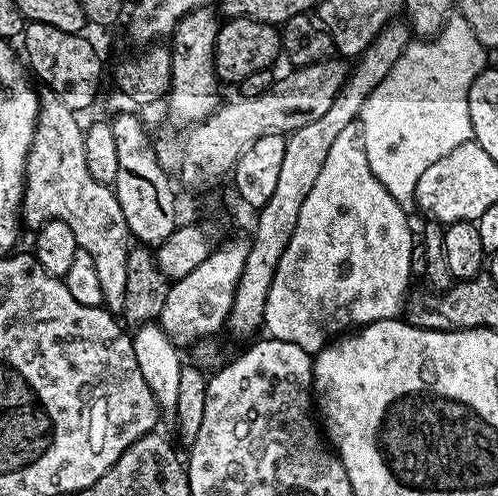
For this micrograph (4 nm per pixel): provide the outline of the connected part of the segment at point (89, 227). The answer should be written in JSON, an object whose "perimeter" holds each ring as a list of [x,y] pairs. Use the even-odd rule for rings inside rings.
{"perimeter":[[[42,89],[37,108],[37,127],[33,143],[25,165],[25,191],[21,197],[21,221],[26,227],[40,228],[50,218],[63,220],[71,232],[75,232],[78,247],[88,252],[95,263],[95,273],[99,279],[99,289],[103,291],[103,306],[110,314],[117,316],[123,311],[123,296],[127,296],[127,256],[131,249],[131,235],[127,220],[123,220],[123,208],[119,208],[117,195],[112,186],[105,186],[87,168],[87,155],[83,153],[85,131],[82,123],[77,123],[78,115],[59,96]]]}

